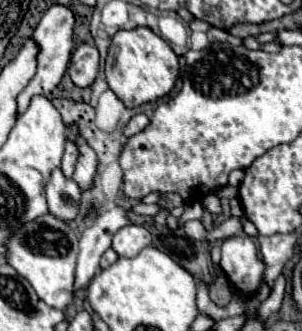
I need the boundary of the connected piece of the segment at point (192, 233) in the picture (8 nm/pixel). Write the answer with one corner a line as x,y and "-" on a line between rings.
188,220
188,222
184,224
184,230
186,230
186,234
188,234
190,238
194,238
194,240
206,240
206,230
204,230
204,226
202,226
200,220

